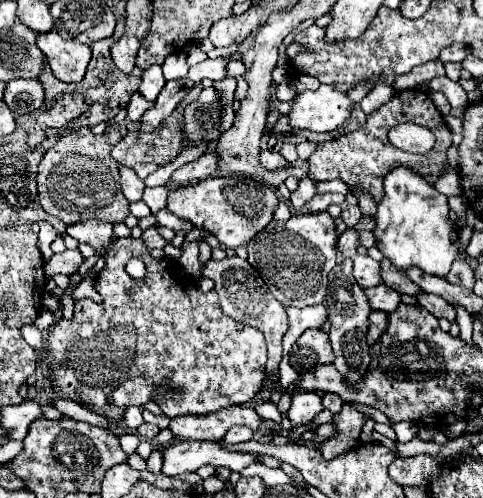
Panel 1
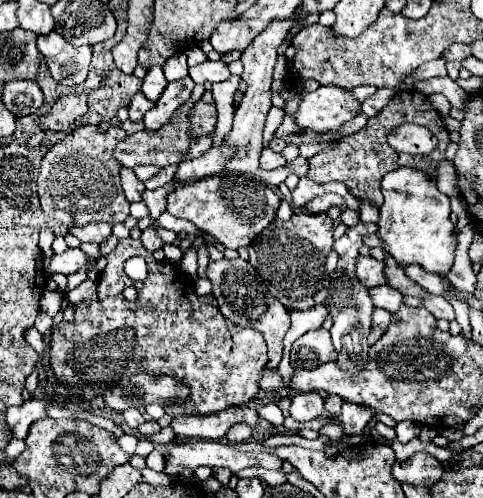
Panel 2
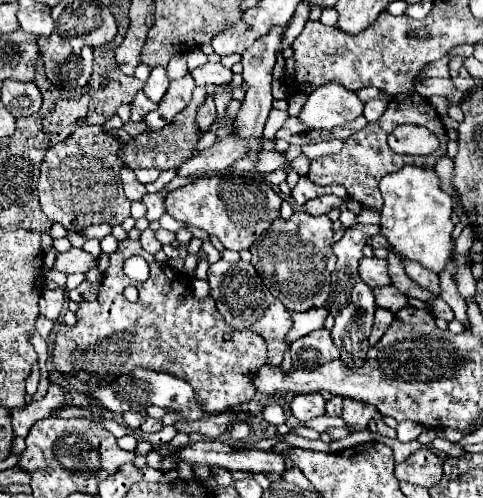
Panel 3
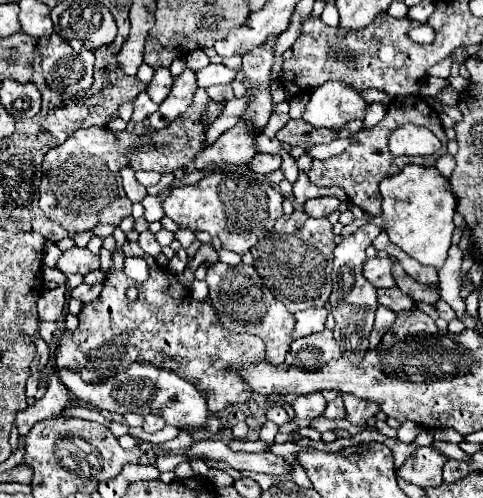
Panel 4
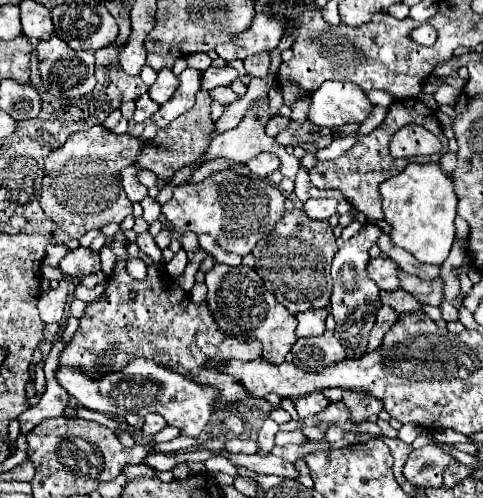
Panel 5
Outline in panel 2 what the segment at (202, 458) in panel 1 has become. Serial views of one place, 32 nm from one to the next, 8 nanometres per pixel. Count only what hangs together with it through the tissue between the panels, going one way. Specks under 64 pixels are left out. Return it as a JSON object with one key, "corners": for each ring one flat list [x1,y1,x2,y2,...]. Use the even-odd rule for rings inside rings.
{"corners":[[188,440,174,444,164,458,164,472,168,476,178,476,184,470,194,472,198,466,224,466,232,472,240,472,248,466,264,466,274,470,282,468,282,460,278,456,266,452,240,452,230,444,216,440]]}

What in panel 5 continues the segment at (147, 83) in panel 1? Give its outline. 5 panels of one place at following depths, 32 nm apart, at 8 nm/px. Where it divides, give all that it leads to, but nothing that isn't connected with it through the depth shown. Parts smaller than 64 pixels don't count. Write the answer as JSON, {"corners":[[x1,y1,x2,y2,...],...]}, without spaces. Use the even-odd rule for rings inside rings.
{"corners":[[162,68,158,72,156,82,148,88,148,94,156,104,164,104,164,100,168,100,168,96,172,96,176,84,178,84,178,78,172,74,172,70]]}

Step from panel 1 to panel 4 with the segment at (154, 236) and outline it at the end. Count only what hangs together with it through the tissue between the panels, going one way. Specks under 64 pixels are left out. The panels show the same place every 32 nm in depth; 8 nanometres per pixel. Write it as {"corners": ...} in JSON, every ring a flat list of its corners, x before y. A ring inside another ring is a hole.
{"corners":[[150,230,142,232,142,234,140,234,140,238,138,238,138,242,140,242,142,250,144,250,144,252,148,252,148,254,152,254,154,258,162,252,162,246,156,242,156,238,154,238,154,234,152,234]]}

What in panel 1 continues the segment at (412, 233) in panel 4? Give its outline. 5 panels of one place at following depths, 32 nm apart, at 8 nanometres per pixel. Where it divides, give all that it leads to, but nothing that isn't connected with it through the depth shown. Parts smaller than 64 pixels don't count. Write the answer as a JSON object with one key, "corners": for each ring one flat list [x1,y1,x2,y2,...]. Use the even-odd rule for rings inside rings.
{"corners":[[404,166,388,172,384,178,384,192,384,200,378,202,376,212,376,248,402,272,416,266,424,274,446,278,460,248,456,226,448,218,450,208,446,196,428,184,420,174]]}

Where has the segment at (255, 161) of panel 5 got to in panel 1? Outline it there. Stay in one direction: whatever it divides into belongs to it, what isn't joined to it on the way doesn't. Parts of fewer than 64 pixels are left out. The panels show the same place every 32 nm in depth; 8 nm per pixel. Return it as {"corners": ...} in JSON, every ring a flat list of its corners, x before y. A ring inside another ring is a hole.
{"corners":[[264,150,264,152,262,152,260,164,262,164,266,170,276,170,276,168,286,168,286,166,288,166,288,162,282,158,280,152,270,152,270,150]]}

